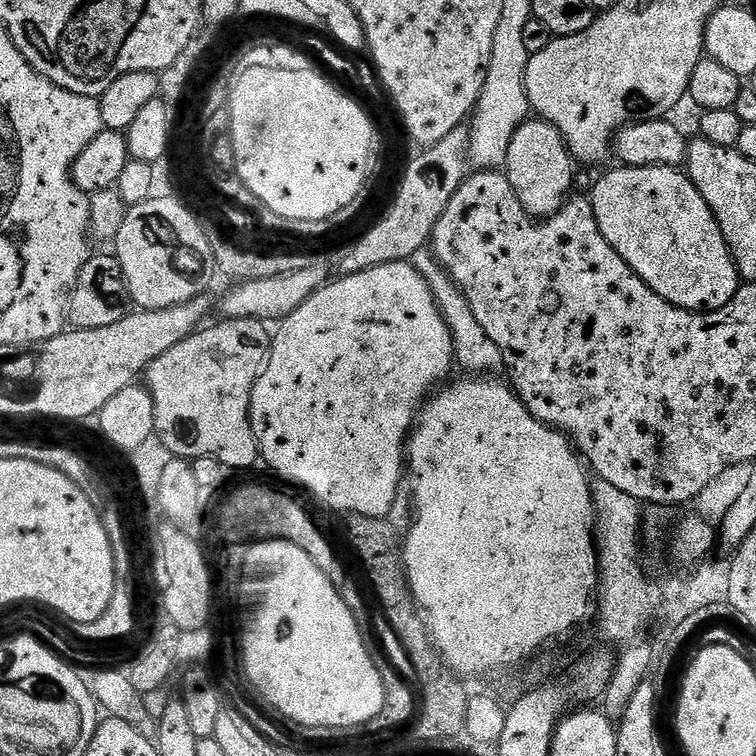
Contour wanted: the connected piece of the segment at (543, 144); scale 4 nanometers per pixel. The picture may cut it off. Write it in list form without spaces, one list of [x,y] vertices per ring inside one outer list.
[[[529,118],[518,130],[514,130],[514,138],[510,138],[510,150],[506,154],[506,175],[510,186],[514,186],[514,194],[518,194],[518,202],[530,215],[537,218],[547,218],[566,203],[568,191],[572,188],[572,167],[574,161],[564,135],[553,124],[539,118]]]

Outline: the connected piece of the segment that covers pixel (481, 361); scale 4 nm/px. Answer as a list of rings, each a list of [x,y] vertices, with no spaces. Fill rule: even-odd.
[[[425,246],[418,252],[414,252],[410,263],[426,278],[427,284],[431,288],[431,293],[434,294],[435,302],[440,308],[440,313],[443,314],[444,321],[451,331],[452,341],[455,344],[455,363],[468,371],[465,373],[474,376],[493,373],[490,371],[499,367],[501,369],[503,365],[501,351],[487,337],[485,330],[478,323],[478,318],[475,317],[474,312],[470,308],[469,300],[465,298],[457,284],[449,278],[448,272],[445,271],[443,266],[437,262],[436,256],[433,255],[431,249]]]

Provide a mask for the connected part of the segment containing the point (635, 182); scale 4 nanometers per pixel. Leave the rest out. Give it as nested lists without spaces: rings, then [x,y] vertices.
[[[616,166],[590,193],[602,238],[618,250],[618,258],[674,306],[690,312],[718,311],[741,288],[736,259],[710,206],[687,171],[670,166]]]

